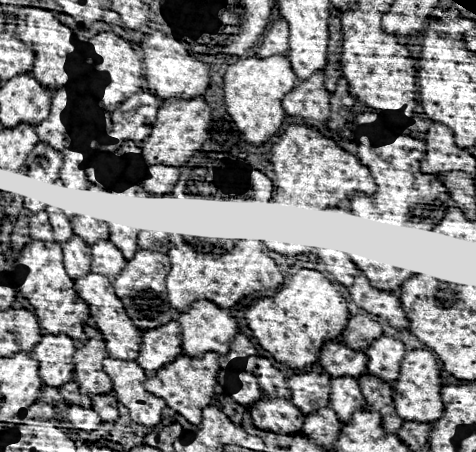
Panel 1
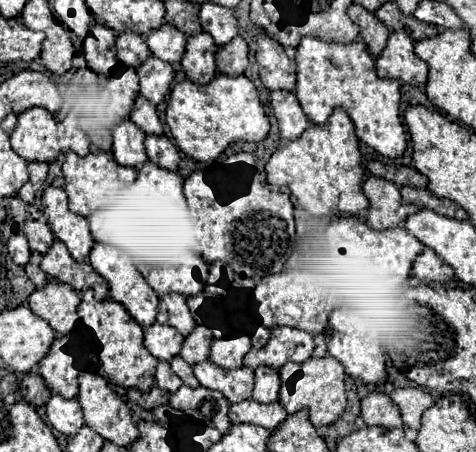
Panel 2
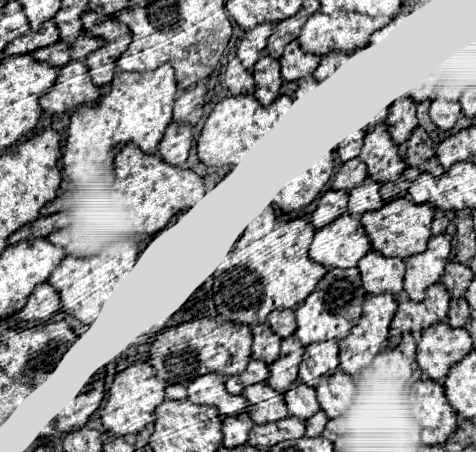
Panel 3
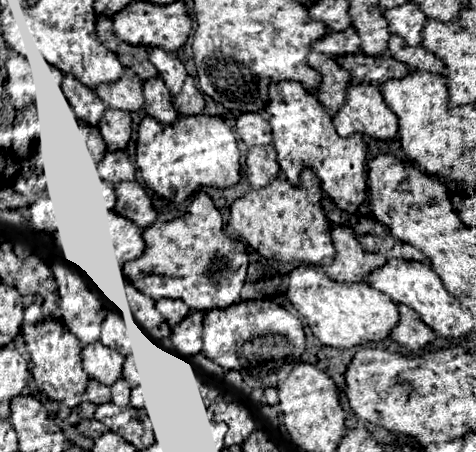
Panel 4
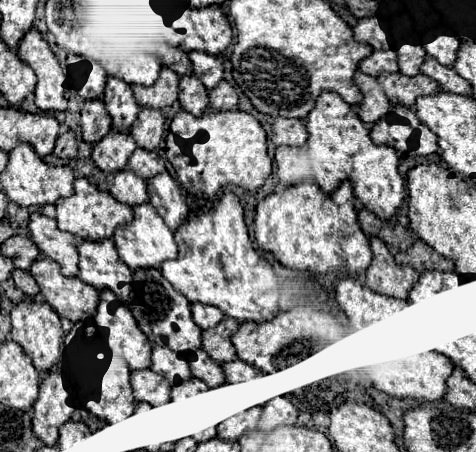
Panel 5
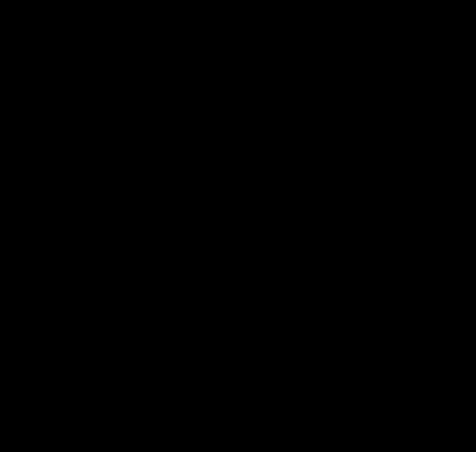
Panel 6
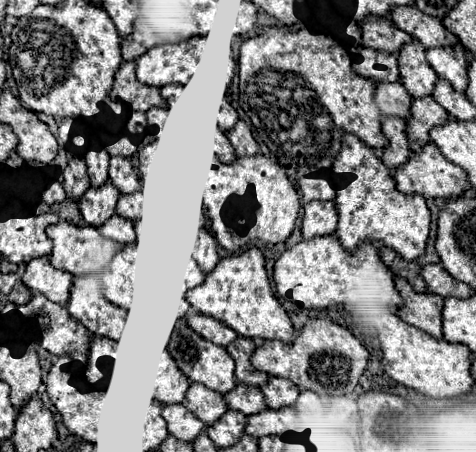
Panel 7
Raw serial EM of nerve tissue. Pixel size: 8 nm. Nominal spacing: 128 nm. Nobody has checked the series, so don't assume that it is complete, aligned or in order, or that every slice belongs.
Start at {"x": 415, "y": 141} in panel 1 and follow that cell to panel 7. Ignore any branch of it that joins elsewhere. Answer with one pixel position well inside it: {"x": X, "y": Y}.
{"x": 371, "y": 211}

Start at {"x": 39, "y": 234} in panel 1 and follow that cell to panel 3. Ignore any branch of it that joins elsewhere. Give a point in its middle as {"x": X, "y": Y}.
{"x": 335, "y": 428}

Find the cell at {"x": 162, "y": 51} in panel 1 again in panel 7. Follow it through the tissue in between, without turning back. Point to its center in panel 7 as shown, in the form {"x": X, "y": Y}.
{"x": 394, "y": 443}

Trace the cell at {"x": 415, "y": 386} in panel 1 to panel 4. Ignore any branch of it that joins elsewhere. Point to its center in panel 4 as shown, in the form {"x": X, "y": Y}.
{"x": 142, "y": 24}

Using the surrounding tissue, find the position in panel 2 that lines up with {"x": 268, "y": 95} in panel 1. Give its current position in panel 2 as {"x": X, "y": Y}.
{"x": 369, "y": 232}

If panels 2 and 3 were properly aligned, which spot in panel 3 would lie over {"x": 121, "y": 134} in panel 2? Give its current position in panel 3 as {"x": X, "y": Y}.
{"x": 380, "y": 175}

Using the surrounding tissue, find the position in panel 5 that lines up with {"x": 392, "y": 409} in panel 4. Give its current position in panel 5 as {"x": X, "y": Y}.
{"x": 435, "y": 451}

